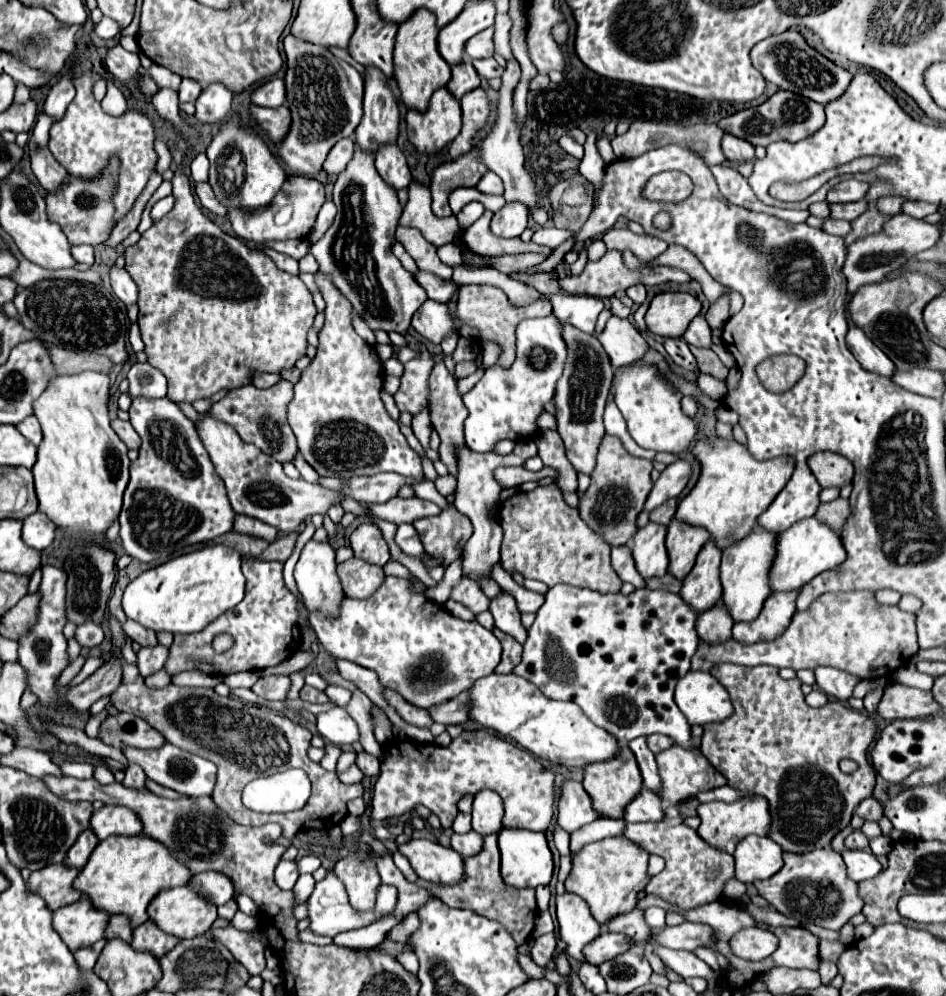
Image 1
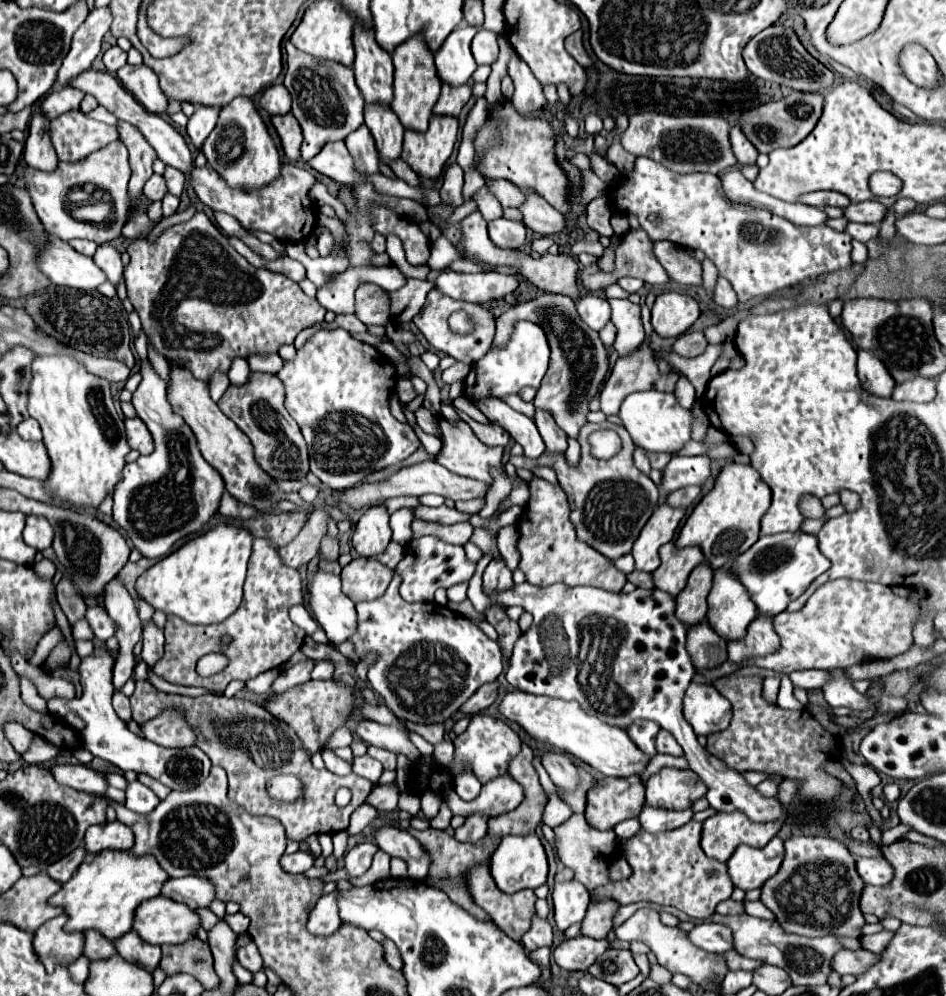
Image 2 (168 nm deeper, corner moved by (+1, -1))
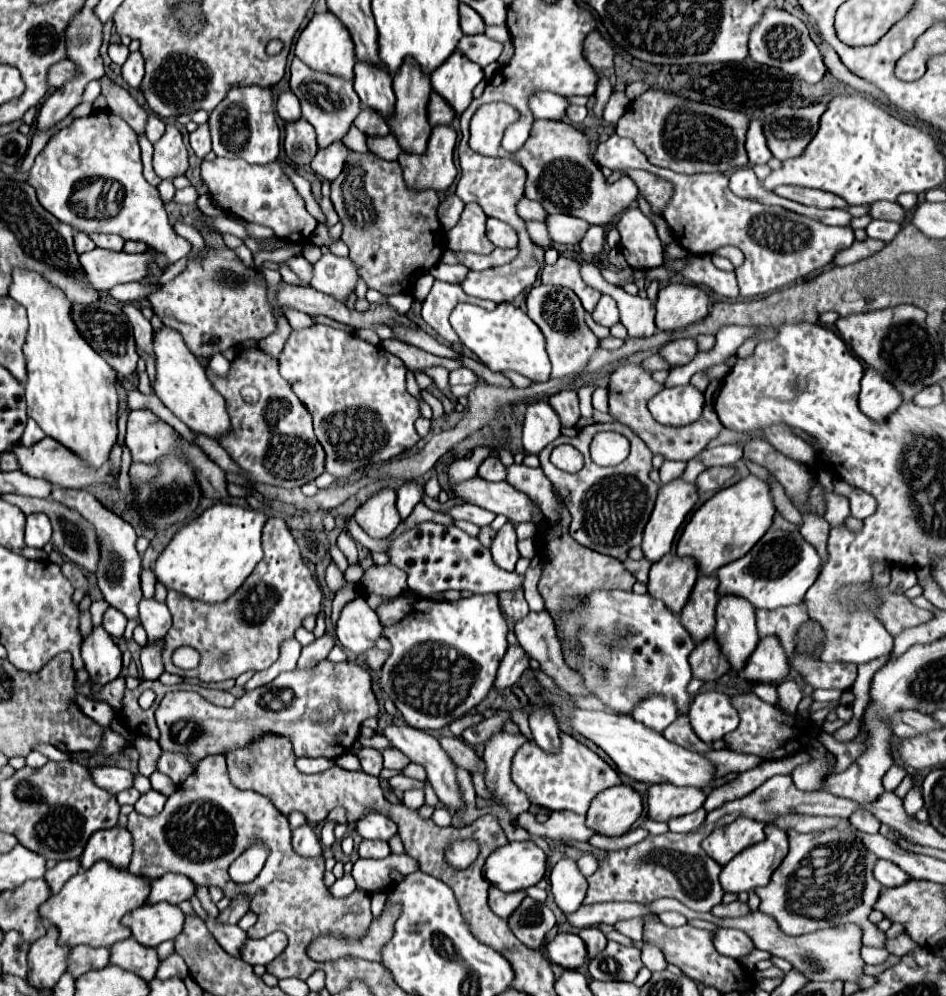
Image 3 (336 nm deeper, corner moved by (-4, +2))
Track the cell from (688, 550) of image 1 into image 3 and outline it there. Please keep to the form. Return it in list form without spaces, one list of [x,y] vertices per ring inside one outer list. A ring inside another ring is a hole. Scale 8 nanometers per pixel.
[[[666,554],[662,560],[652,564],[646,586],[652,598],[662,600],[668,610],[680,612],[688,602],[696,578],[698,570],[692,558]]]

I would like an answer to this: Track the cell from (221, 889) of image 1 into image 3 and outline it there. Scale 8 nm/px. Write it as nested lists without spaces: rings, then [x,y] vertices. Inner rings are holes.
[[[168,874],[162,876],[160,880],[150,880],[150,894],[148,894],[148,904],[158,904],[158,902],[170,902],[170,904],[180,904],[182,900],[188,900],[194,896],[194,884],[186,876],[180,874]]]

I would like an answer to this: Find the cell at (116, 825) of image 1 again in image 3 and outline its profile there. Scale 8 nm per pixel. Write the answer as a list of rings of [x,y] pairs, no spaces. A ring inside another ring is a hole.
[[[114,826],[110,830],[100,830],[90,836],[80,856],[80,866],[88,870],[98,860],[104,860],[112,868],[126,870],[130,858],[132,858],[132,836],[128,830]]]

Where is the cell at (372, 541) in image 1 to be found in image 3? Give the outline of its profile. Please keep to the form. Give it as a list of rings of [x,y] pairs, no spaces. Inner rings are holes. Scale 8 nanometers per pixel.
[[[380,488],[354,512],[358,526],[372,538],[388,538],[400,524],[396,510],[396,490]]]

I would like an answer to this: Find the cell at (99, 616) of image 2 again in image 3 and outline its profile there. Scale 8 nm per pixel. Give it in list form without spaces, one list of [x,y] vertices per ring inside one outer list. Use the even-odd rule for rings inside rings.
[[[110,606],[110,608],[106,610],[106,614],[104,614],[102,626],[106,628],[106,632],[108,632],[110,636],[120,638],[120,636],[124,634],[124,628],[126,628],[126,616],[124,616],[120,610],[116,610],[116,608]]]

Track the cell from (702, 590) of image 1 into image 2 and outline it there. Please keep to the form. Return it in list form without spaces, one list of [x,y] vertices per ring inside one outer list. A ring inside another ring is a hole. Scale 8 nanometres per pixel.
[[[709,561],[699,563],[689,575],[687,587],[677,595],[677,619],[685,625],[701,623],[707,615],[707,595],[711,591],[713,581],[713,567]]]

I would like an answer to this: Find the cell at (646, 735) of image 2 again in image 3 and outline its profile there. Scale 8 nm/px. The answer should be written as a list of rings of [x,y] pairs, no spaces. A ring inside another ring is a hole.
[[[650,696],[648,700],[644,700],[644,704],[636,704],[632,716],[648,728],[662,732],[678,718],[678,708],[666,696]]]

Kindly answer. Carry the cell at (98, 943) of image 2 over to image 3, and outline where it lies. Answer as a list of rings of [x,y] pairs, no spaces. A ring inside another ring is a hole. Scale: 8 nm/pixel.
[[[76,946],[68,952],[68,968],[66,972],[72,976],[86,974],[90,970],[100,970],[108,966],[110,952],[106,948],[90,948],[90,946]]]

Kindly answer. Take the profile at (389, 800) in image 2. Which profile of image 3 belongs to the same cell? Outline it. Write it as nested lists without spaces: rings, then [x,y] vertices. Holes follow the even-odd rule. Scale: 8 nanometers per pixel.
[[[402,774],[390,778],[388,782],[390,782],[390,788],[392,788],[394,792],[398,792],[398,794],[402,794],[402,792],[406,792],[406,790],[410,790],[410,788],[424,788],[424,784],[426,784],[426,782],[414,780],[414,778],[406,778],[406,776],[402,776]]]

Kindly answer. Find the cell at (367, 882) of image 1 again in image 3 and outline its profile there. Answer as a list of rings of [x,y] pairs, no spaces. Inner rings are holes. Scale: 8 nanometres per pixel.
[[[362,840],[358,852],[360,858],[386,858],[390,854],[390,846],[386,840]]]

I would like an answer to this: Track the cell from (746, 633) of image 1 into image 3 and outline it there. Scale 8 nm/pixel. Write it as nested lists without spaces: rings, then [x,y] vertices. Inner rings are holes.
[[[768,636],[758,642],[746,666],[740,670],[740,678],[748,682],[774,684],[778,680],[784,680],[788,672],[790,672],[790,666],[780,642],[774,636]]]

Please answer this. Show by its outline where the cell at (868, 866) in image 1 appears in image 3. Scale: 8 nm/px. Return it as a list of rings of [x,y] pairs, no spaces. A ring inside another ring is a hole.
[[[878,860],[874,866],[874,878],[884,886],[884,888],[892,888],[892,886],[902,886],[904,882],[910,880],[910,876],[896,868],[896,864],[888,862],[888,860]]]

